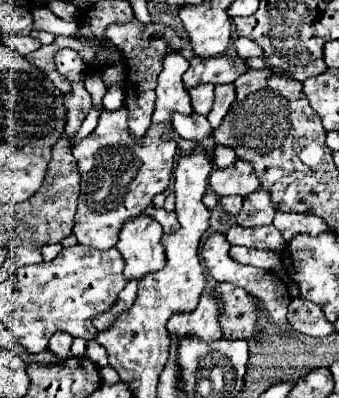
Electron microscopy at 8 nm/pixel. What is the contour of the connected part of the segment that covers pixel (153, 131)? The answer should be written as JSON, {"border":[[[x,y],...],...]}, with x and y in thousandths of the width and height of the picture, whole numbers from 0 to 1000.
{"border":[[[372,271],[336,281],[301,276],[277,332],[212,372],[242,442],[224,568],[212,578],[236,613],[271,618],[283,628],[336,623],[366,558],[413,543],[425,523],[448,513],[460,487],[478,487],[501,472],[525,372],[507,352],[478,357],[472,337],[472,317],[448,317],[425,347],[425,362],[413,367],[378,332]]]}

